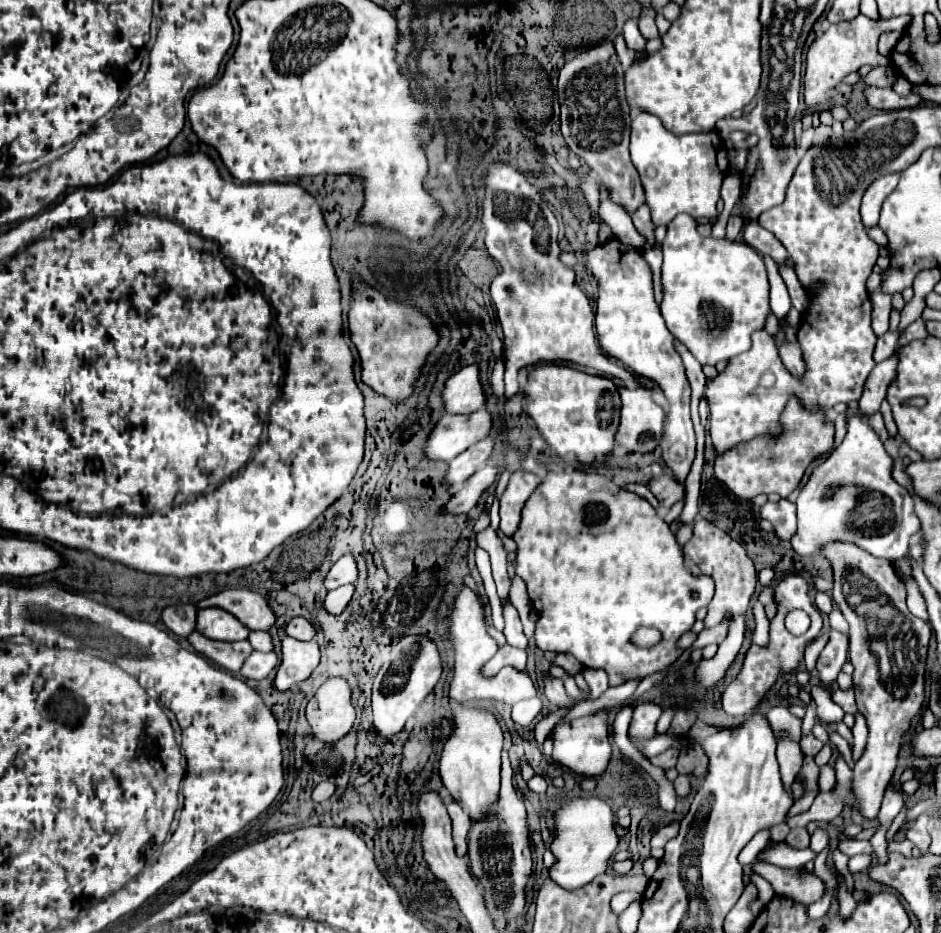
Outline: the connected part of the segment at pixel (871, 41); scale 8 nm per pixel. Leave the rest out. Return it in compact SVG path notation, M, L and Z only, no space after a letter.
M859 13L851 21L831 25L821 37L817 37L807 49L807 67L805 67L805 77L803 77L803 93L805 93L807 109L811 111L829 109L831 101L827 99L833 93L833 87L839 85L845 75L857 71L861 65L886 66L893 69L890 56L877 53L877 39L885 31L895 31L895 29L903 31L907 23L909 23L909 17L905 15L897 19L889 19L889 21L875 21Z

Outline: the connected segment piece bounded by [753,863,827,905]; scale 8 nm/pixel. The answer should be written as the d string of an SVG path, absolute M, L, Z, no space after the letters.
M757 863L753 871L765 877L773 885L779 897L791 897L805 905L819 901L827 891L825 883L817 875L805 869L789 869L789 867L777 867L771 863Z

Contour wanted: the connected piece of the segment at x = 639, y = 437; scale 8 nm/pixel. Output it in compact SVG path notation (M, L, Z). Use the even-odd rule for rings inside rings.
M619 387L619 395L623 407L615 441L631 453L651 453L661 441L663 409L651 399L651 391L645 387Z

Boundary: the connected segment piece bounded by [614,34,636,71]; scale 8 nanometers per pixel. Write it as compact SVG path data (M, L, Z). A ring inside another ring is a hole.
M619 34L614 40L617 57L624 71L627 71L631 63L635 61L636 52L627 47L623 34Z

